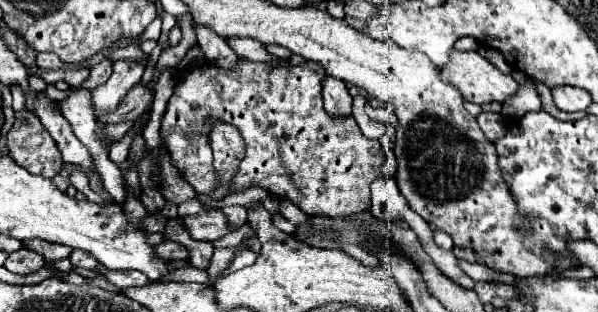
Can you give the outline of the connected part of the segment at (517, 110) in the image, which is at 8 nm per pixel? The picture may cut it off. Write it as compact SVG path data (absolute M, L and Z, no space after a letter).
M520 84L518 94L510 96L504 104L502 104L502 114L506 118L522 118L526 112L536 112L540 110L540 96L536 92L536 88L532 84Z

